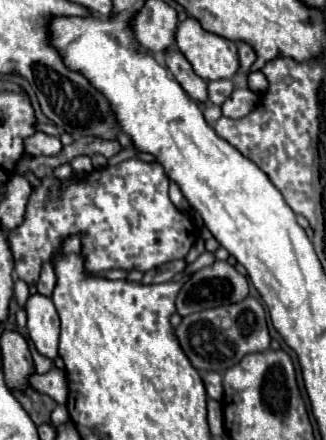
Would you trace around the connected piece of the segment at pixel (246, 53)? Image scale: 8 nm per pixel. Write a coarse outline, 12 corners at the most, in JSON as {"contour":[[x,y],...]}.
{"contour":[[237,42],[239,74],[247,74],[255,52],[245,42]]}

